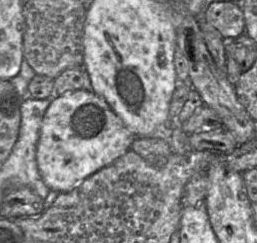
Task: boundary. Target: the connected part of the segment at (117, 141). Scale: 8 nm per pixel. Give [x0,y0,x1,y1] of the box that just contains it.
[36,89,136,193]

